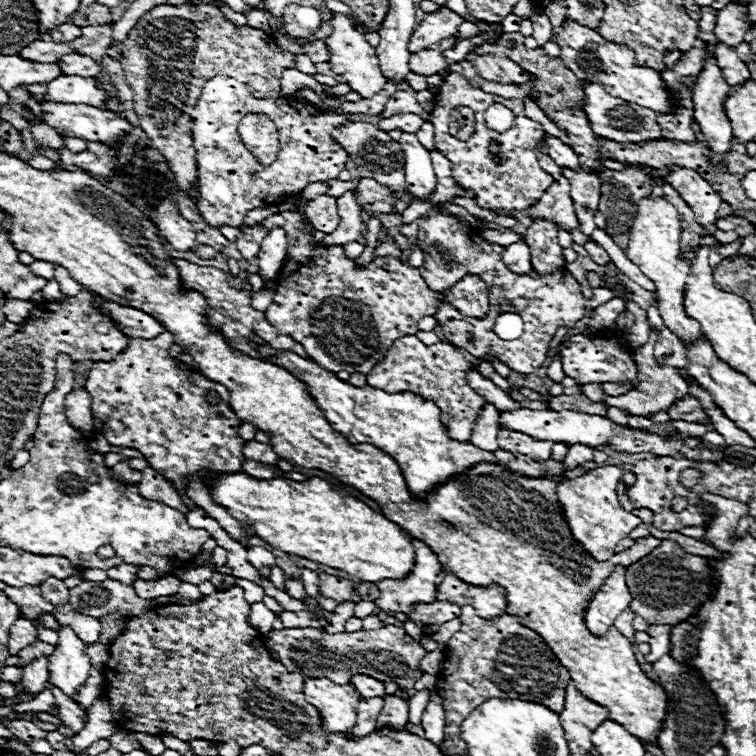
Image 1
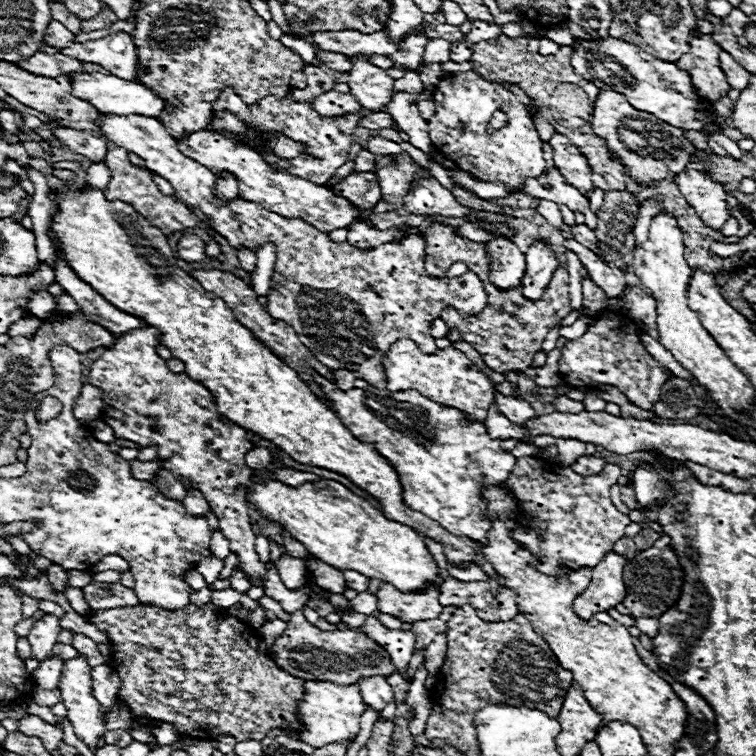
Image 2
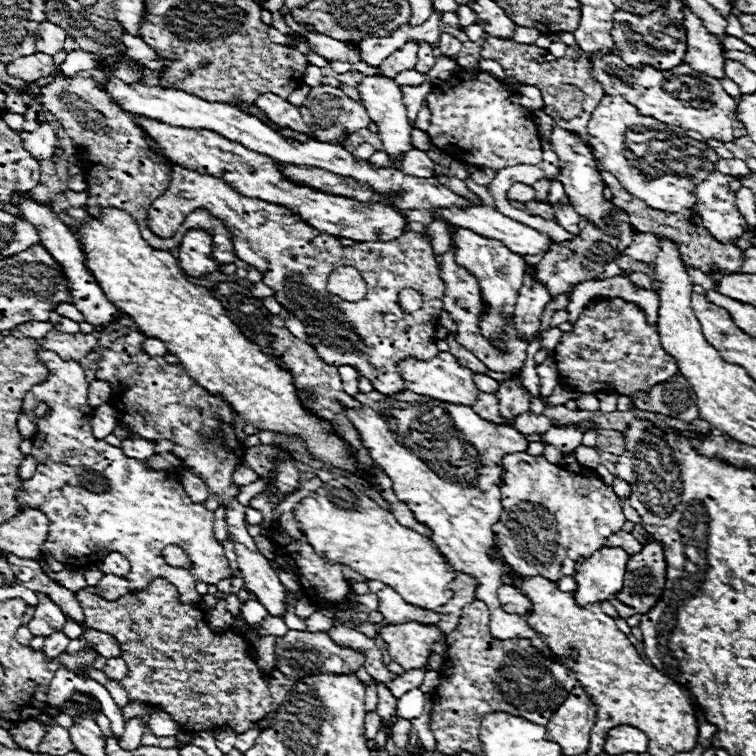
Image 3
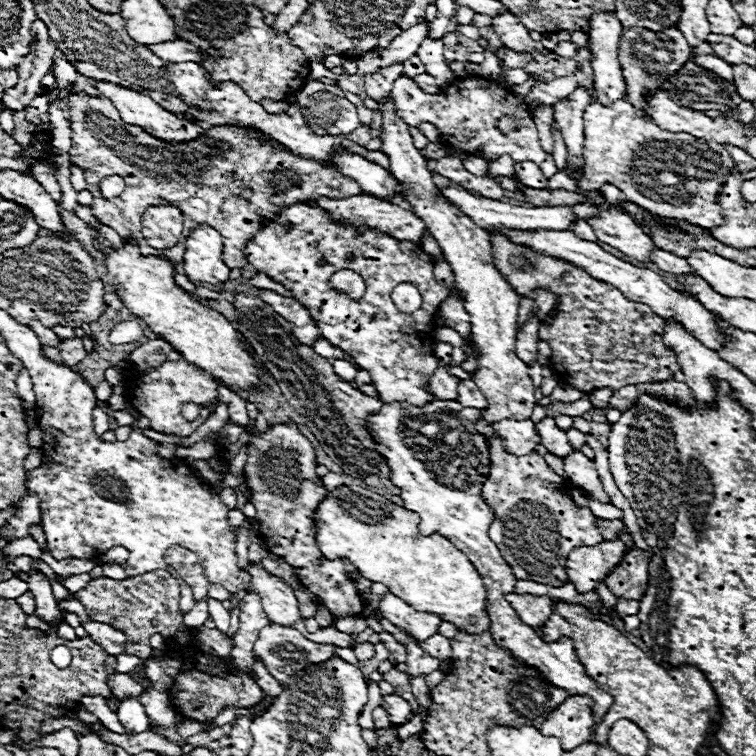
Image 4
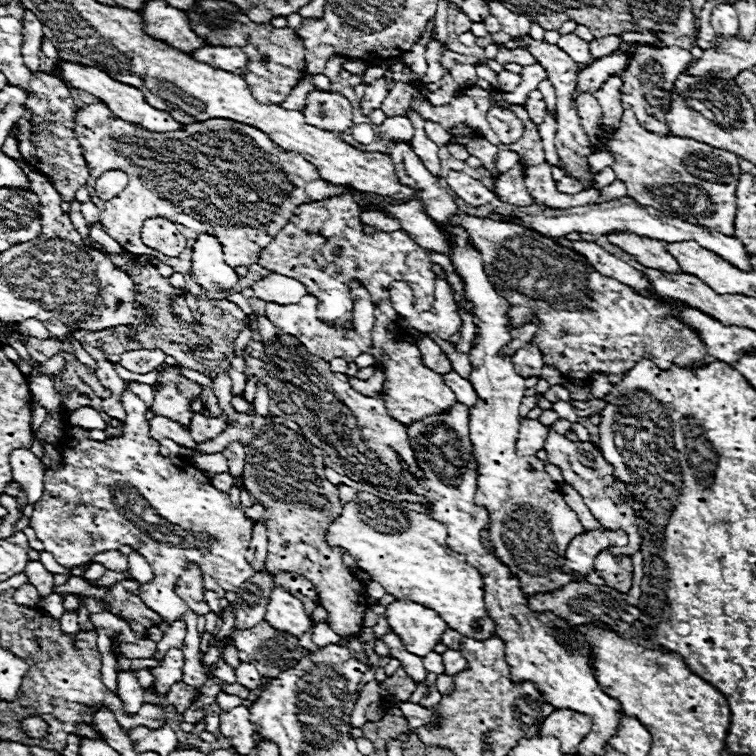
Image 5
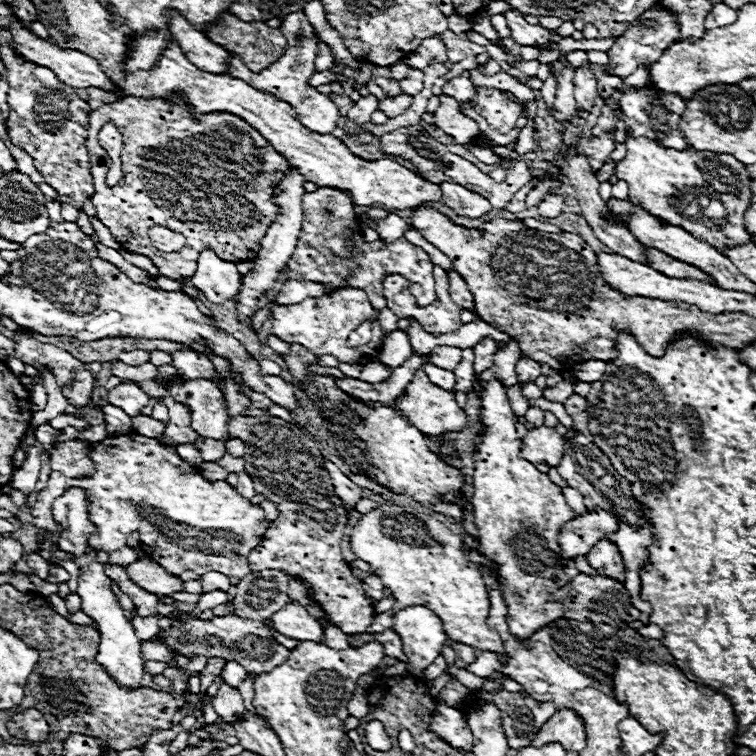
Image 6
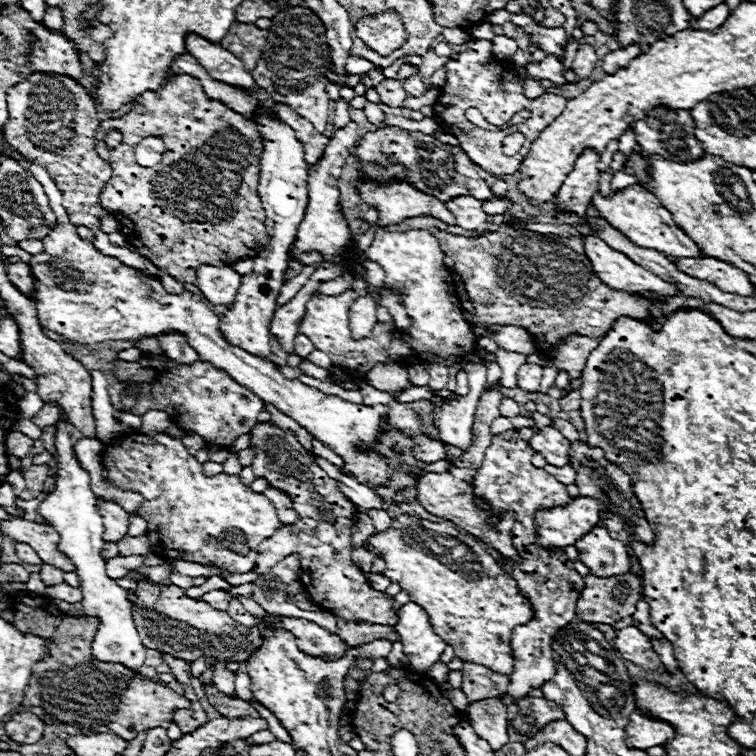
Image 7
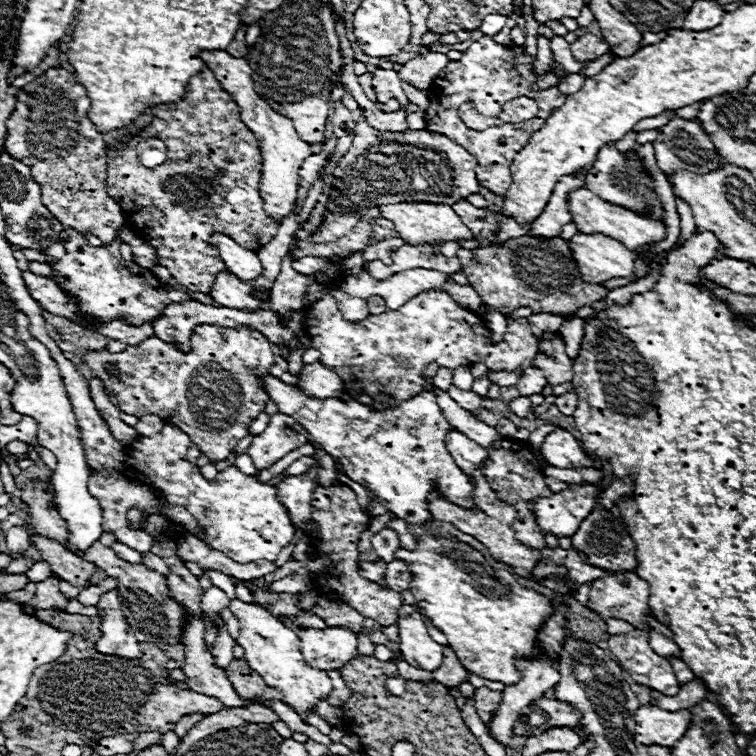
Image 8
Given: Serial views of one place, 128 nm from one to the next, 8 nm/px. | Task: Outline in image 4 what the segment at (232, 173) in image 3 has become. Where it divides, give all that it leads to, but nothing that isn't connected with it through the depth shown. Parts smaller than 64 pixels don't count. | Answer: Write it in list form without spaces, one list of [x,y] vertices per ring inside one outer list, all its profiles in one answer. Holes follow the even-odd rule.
[[[90,78],[94,88],[98,90],[100,96],[106,96],[110,98],[110,102],[118,108],[122,120],[126,120],[128,124],[136,124],[140,128],[144,128],[146,132],[150,132],[152,136],[156,136],[158,140],[166,140],[166,142],[184,142],[184,140],[194,140],[198,134],[202,134],[202,128],[184,120],[184,118],[178,118],[170,112],[166,112],[160,104],[156,104],[150,96],[144,96],[142,92],[134,92],[132,88],[124,88],[120,84],[110,84],[110,82],[104,82],[104,80],[94,80]],[[362,194],[362,196],[350,196],[350,200],[330,200],[330,198],[318,198],[318,200],[310,200],[306,204],[316,204],[322,206],[326,210],[330,210],[338,220],[352,220],[356,226],[370,226],[376,228],[380,232],[388,232],[392,236],[396,236],[398,240],[414,240],[414,244],[420,244],[424,232],[426,232],[426,224],[422,218],[418,218],[414,212],[404,210],[396,204],[390,204],[386,200],[378,200],[376,196],[370,194]]]

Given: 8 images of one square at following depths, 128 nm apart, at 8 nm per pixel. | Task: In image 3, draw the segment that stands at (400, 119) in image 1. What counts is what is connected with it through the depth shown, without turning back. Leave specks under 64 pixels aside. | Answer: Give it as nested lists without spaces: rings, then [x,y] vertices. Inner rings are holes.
[[[314,86],[310,88],[304,104],[300,106],[300,112],[302,112],[302,118],[306,122],[306,126],[314,132],[314,136],[322,142],[332,142],[332,140],[338,140],[338,136],[344,136],[344,134],[354,134],[358,132],[360,128],[366,128],[370,124],[370,116],[366,112],[366,108],[356,102],[356,100],[350,100],[340,88],[334,88],[334,86]]]

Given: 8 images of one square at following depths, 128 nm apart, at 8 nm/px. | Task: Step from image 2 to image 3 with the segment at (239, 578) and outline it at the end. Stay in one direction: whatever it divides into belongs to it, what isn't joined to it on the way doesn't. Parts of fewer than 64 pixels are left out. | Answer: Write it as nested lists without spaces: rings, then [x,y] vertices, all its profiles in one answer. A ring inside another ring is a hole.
[[[228,537],[223,546],[224,546],[225,555],[230,564],[230,568],[232,568],[232,574],[233,574],[232,576],[235,576],[234,574],[237,574],[239,572],[239,568],[237,564],[237,557],[234,552],[233,541]]]

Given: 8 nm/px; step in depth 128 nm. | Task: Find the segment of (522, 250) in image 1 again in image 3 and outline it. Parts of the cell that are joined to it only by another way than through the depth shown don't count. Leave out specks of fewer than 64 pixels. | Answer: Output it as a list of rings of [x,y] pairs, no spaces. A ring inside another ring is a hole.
[[[452,226],[450,234],[458,264],[462,264],[462,268],[470,268],[470,272],[478,276],[482,300],[486,300],[486,312],[482,312],[478,320],[478,326],[482,328],[482,336],[486,336],[496,348],[506,348],[506,342],[502,340],[502,332],[506,328],[506,320],[514,316],[518,292],[522,288],[522,278],[524,278],[524,258],[520,254],[510,252],[502,242],[484,238],[472,232],[470,228]]]

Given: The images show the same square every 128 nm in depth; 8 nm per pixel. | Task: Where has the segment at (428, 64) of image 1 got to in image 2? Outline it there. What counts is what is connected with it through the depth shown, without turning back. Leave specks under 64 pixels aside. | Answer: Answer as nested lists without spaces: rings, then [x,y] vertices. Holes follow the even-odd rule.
[[[434,38],[428,42],[426,52],[424,52],[424,62],[434,62],[443,64],[450,60],[450,48],[452,42],[442,38]]]

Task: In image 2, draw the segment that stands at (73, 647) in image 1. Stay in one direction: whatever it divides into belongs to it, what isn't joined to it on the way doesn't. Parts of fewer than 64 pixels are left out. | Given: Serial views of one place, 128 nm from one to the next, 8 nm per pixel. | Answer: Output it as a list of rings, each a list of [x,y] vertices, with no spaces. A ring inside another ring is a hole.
[[[86,658],[66,660],[60,676],[62,702],[68,708],[68,720],[74,726],[74,734],[92,750],[98,750],[98,740],[106,732],[100,704],[92,694],[90,666]]]

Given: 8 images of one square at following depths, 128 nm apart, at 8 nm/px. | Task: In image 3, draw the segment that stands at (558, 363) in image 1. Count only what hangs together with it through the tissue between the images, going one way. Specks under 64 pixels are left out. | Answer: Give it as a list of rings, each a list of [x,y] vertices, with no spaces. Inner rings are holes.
[[[548,354],[546,362],[536,366],[536,372],[540,376],[540,394],[550,396],[554,392],[554,388],[558,386],[558,380],[560,380],[556,364],[554,364],[554,354]]]

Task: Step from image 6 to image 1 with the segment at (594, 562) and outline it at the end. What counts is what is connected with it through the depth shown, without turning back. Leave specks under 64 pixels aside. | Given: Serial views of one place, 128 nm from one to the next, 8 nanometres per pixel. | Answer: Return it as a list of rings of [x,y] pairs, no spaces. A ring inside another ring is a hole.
[[[662,540],[660,546],[626,568],[626,584],[632,594],[630,608],[648,624],[676,624],[686,620],[710,594],[708,560],[684,552],[676,542]]]

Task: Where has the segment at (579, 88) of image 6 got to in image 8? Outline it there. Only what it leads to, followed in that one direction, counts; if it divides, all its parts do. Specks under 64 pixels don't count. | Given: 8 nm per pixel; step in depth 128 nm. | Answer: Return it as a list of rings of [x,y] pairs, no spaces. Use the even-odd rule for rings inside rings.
[[[584,34],[576,42],[570,44],[570,50],[578,60],[596,60],[598,56],[602,56],[610,50],[610,44],[606,44],[606,40],[602,36]]]

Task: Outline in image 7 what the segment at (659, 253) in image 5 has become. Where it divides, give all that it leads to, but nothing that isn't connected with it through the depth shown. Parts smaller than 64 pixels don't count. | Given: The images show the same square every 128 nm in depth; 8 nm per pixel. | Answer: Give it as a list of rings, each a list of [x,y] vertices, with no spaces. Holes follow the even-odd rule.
[[[678,258],[676,260],[678,270],[686,272],[688,276],[694,276],[698,280],[706,280],[724,292],[740,294],[740,296],[754,296],[754,286],[746,272],[740,268],[734,268],[732,264],[726,264],[718,258]]]

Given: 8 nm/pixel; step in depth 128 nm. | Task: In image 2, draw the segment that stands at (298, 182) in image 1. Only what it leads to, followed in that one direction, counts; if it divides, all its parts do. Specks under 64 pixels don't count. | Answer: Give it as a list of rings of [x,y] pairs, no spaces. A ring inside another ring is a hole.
[[[224,90],[222,98],[218,98],[214,102],[212,110],[214,112],[230,110],[230,112],[238,114],[239,119],[250,124],[252,127],[260,128],[266,133],[286,134],[292,140],[304,142],[308,146],[308,152],[314,158],[298,156],[294,160],[280,160],[272,152],[268,152],[266,148],[262,148],[262,146],[258,146],[254,150],[260,152],[266,162],[278,164],[280,168],[288,170],[290,174],[294,174],[298,178],[304,178],[304,180],[310,180],[310,182],[320,184],[320,186],[326,184],[326,180],[332,178],[334,172],[344,162],[348,162],[348,152],[350,152],[350,146],[352,146],[352,132],[354,132],[354,128],[358,124],[358,116],[354,116],[354,114],[348,114],[348,116],[342,116],[342,118],[320,118],[314,110],[310,110],[309,103],[295,102],[286,97],[278,99],[269,95],[262,98],[257,104],[248,106],[240,100],[240,96],[236,94],[236,90]],[[398,92],[392,102],[386,106],[386,110],[396,118],[398,128],[406,132],[412,138],[412,144],[424,152],[434,152],[434,144],[428,138],[428,122],[418,112],[418,96],[420,94],[408,94]],[[218,176],[218,182],[216,182],[216,192],[218,192],[218,198],[220,200],[230,200],[230,196],[236,196],[238,198],[238,188],[236,188],[236,180],[232,176]]]

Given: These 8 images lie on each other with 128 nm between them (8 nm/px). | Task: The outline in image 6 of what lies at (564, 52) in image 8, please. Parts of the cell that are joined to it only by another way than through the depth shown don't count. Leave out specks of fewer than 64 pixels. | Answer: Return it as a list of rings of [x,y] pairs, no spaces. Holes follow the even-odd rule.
[[[510,10],[504,14],[508,20],[508,28],[510,28],[510,36],[522,44],[522,46],[534,46],[534,44],[546,44],[552,42],[554,36],[558,36],[558,30],[550,32],[540,24],[528,24],[522,14],[518,10]]]

